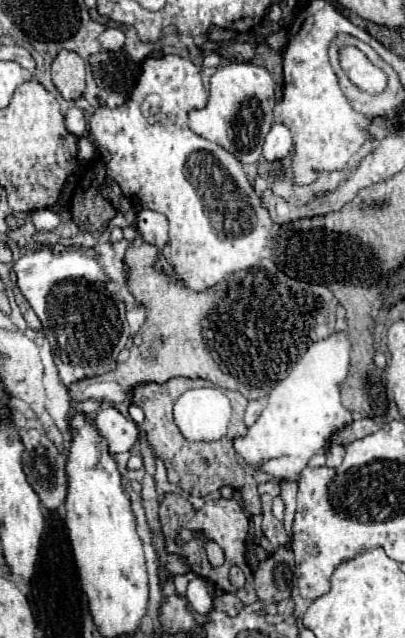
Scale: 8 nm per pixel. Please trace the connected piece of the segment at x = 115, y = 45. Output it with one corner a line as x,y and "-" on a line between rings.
109,27
99,35
99,43
109,51
119,51
125,45
125,33
119,27

